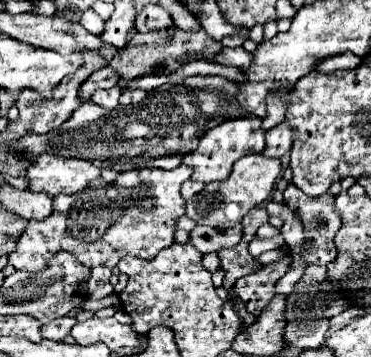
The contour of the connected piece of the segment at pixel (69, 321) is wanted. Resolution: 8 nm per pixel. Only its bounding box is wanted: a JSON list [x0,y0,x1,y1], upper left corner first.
[41,316,75,340]

